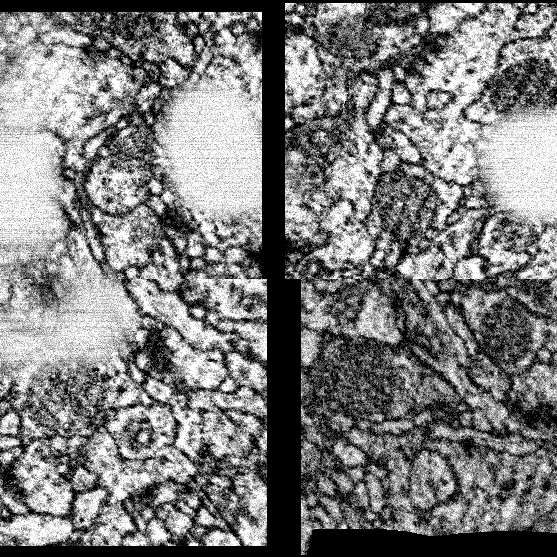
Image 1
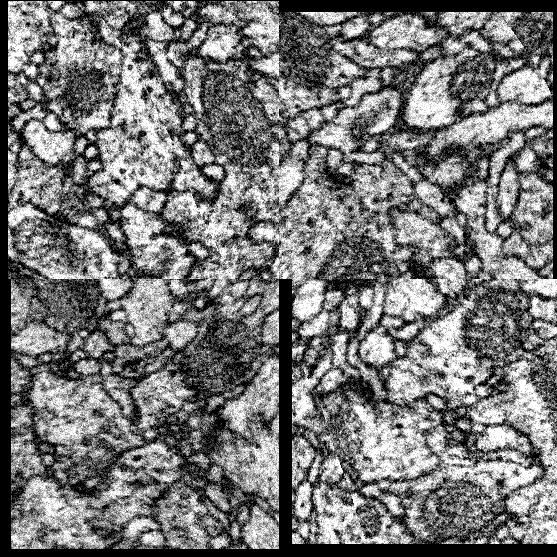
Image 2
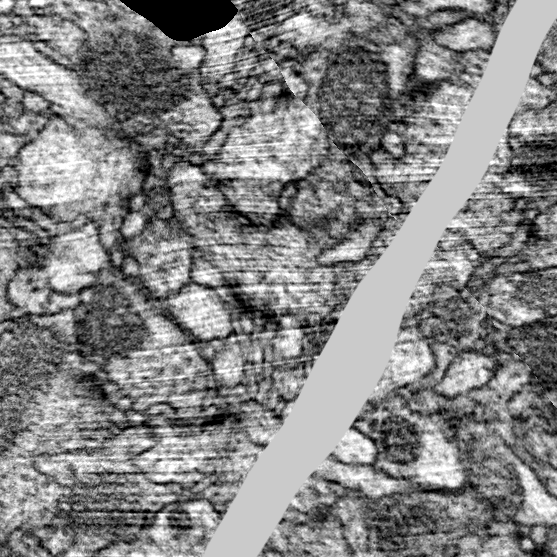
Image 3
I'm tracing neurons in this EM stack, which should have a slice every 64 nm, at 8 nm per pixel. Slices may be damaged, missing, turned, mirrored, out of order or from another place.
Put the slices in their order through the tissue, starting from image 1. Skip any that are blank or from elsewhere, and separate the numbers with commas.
1, 3, 2

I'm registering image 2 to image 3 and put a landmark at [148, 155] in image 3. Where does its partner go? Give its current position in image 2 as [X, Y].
[204, 434]

